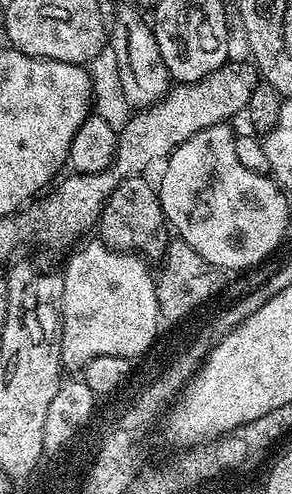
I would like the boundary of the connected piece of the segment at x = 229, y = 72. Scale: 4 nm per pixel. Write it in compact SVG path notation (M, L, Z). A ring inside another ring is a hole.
M236 59L227 60L224 66L214 70L207 78L200 82L177 84L167 92L165 98L153 106L139 110L134 117L127 121L126 125L117 132L117 149L113 162L109 166L114 168L114 175L124 181L132 176L143 174L152 163L165 160L171 151L179 147L190 137L214 124L227 122L236 113L241 114L251 100L252 92L260 82L260 76L256 66L251 62L242 63Z

